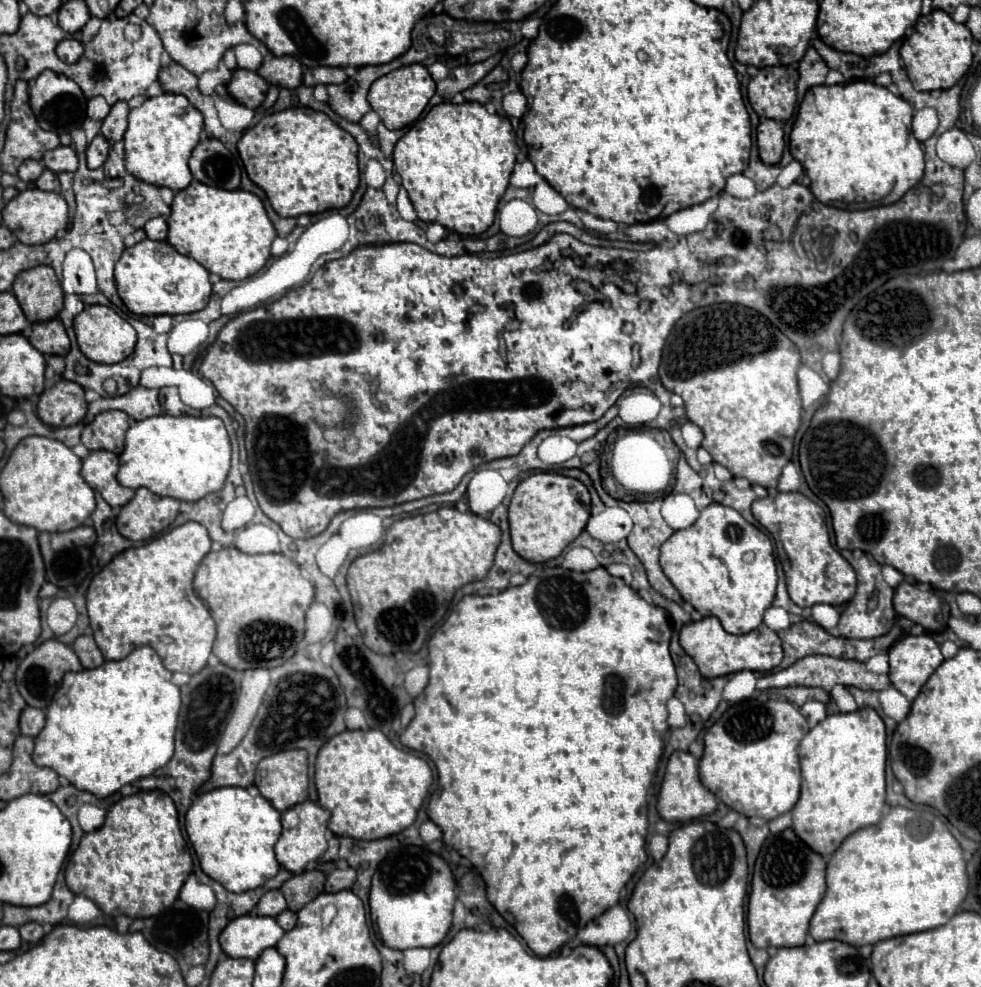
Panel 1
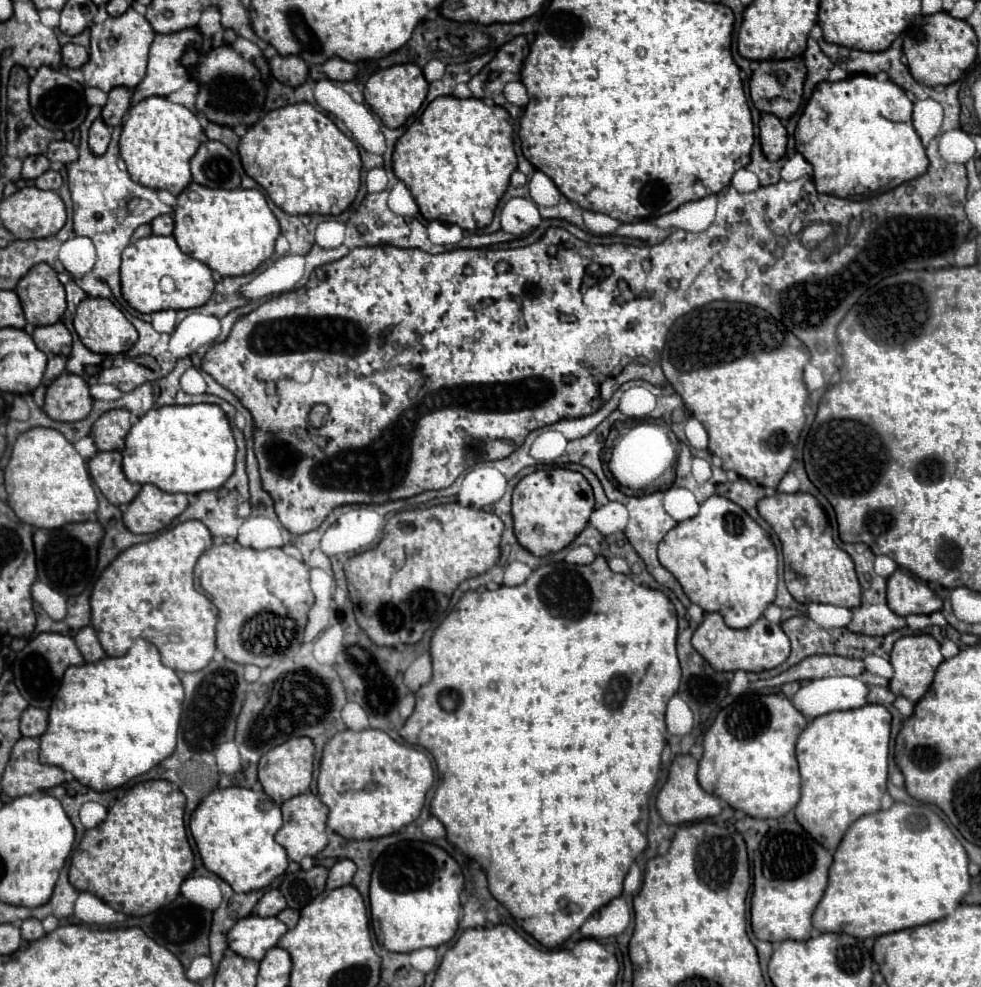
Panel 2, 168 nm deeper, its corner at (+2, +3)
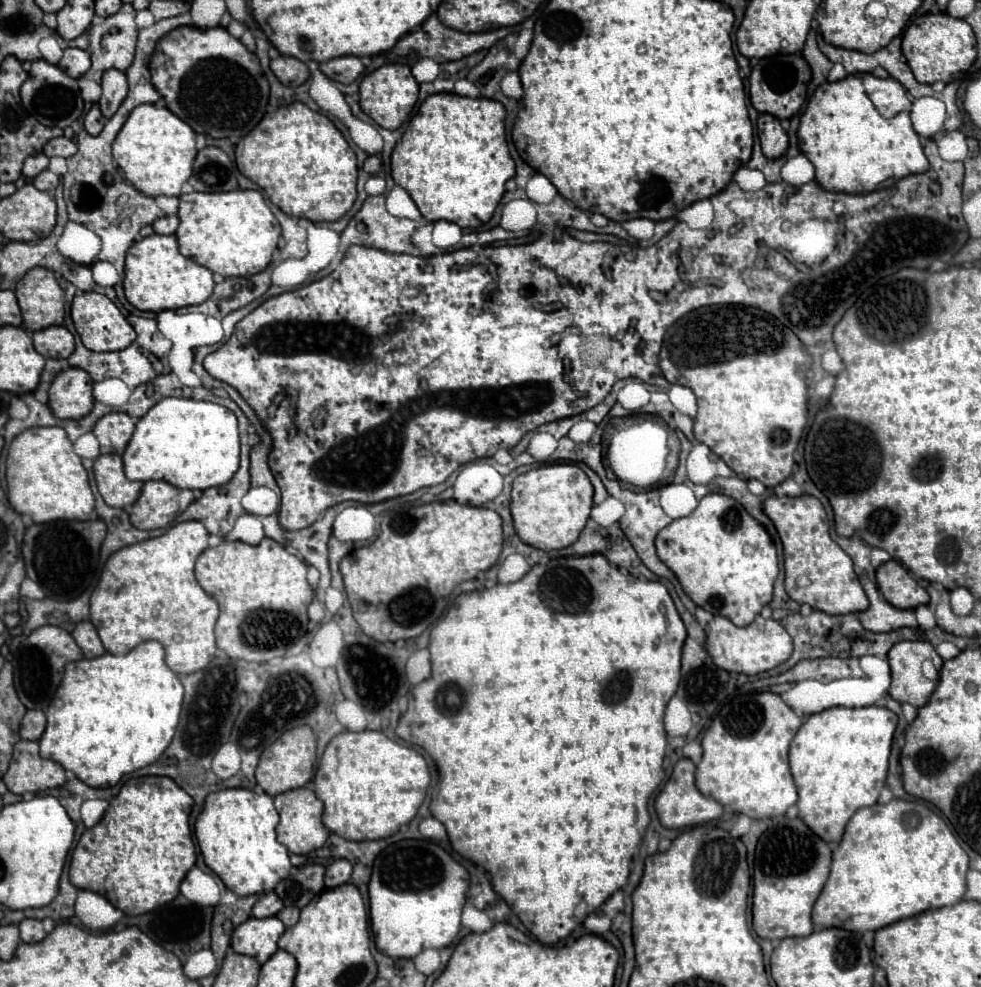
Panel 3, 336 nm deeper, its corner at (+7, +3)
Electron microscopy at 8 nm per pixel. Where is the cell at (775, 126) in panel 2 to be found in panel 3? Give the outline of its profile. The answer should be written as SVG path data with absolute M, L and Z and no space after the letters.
M765 113L757 119L757 129L759 129L759 141L765 157L781 157L785 155L789 147L789 137L785 129L781 127L779 119Z

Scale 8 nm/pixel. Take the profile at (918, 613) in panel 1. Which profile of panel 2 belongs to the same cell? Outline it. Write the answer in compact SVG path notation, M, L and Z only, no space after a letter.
M896 569L888 577L888 605L902 617L910 613L930 615L942 609L942 599L924 583L914 581L908 573Z

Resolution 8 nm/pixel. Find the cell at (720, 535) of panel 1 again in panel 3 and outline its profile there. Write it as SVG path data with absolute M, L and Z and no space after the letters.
M705 495L691 515L661 529L655 547L693 603L713 615L729 617L735 625L749 625L773 597L773 583L779 573L777 549L765 527L733 497Z

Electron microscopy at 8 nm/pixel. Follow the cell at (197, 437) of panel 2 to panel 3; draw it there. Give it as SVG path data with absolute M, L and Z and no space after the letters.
M167 397L137 421L137 429L123 453L125 475L131 481L163 479L181 489L209 489L225 485L239 469L237 417L223 405L183 397Z

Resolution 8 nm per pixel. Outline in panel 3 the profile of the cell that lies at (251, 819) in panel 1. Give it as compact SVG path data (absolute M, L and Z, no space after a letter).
M221 789L211 793L205 801L205 807L195 823L195 837L203 859L209 869L213 869L221 881L233 889L237 895L253 895L253 893L271 893L279 881L283 881L291 871L289 851L283 843L277 841L275 827L279 823L279 813L273 807L273 799L267 793L255 793L249 789Z

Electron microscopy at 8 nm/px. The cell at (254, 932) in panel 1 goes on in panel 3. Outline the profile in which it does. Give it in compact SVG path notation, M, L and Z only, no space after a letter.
M249 917L249 921L241 923L233 931L231 947L237 953L255 957L263 965L279 949L277 939L283 935L283 931L285 925L277 917L267 917L267 919Z

